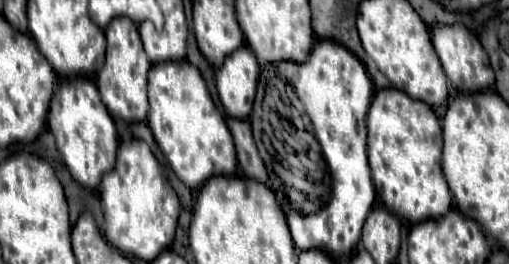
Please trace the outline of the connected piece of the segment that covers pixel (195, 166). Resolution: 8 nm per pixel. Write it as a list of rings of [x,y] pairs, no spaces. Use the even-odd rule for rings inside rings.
[[[165,61],[165,63],[157,63],[151,67],[149,71],[149,117],[147,117],[147,125],[153,131],[155,143],[159,145],[161,153],[167,157],[173,173],[189,187],[189,189],[201,189],[201,185],[205,185],[205,181],[209,177],[215,175],[235,175],[237,171],[237,157],[235,157],[235,149],[233,149],[233,139],[231,133],[227,129],[225,117],[215,109],[215,103],[207,91],[207,85],[201,77],[201,73],[189,63],[189,61]]]

